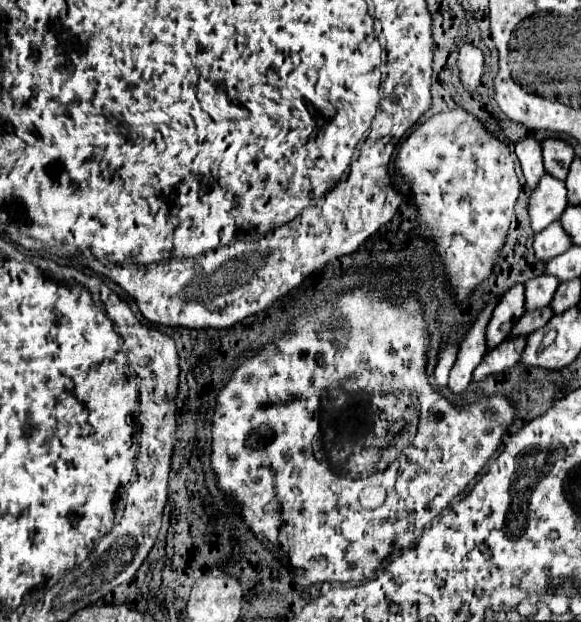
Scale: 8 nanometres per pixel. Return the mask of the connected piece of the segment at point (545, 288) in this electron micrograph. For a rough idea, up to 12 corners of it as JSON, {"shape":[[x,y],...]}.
{"shape":[[540,275],[526,283],[526,311],[548,307],[558,279]]}

